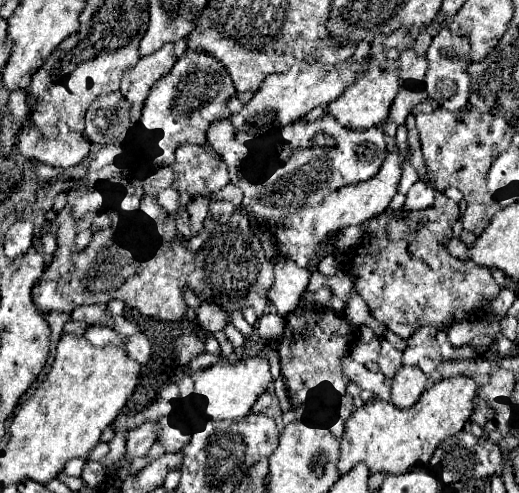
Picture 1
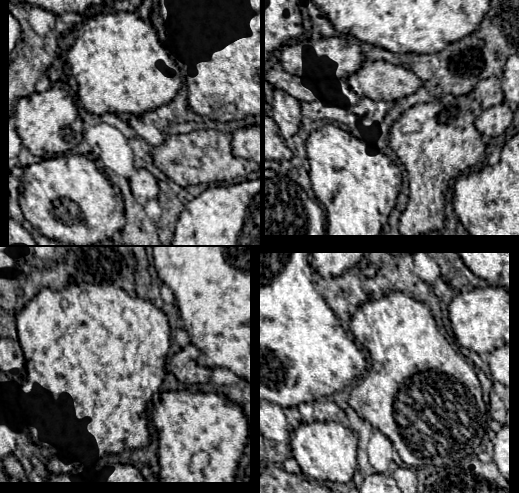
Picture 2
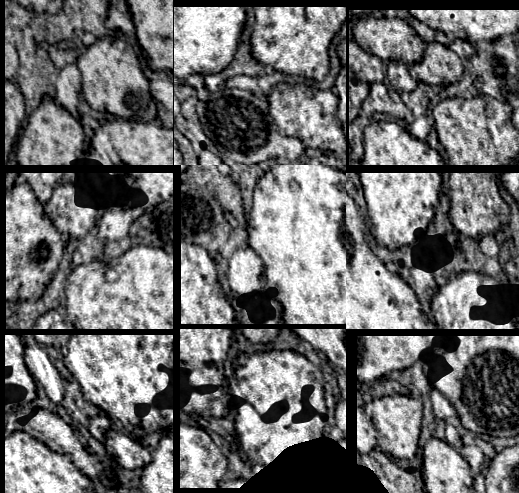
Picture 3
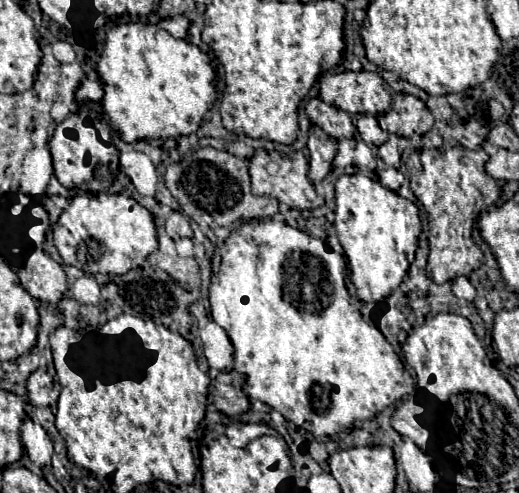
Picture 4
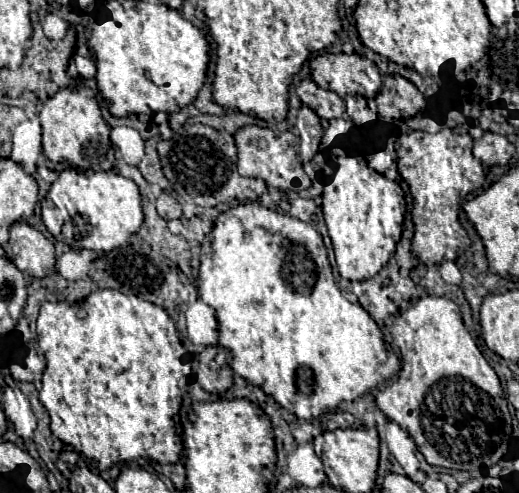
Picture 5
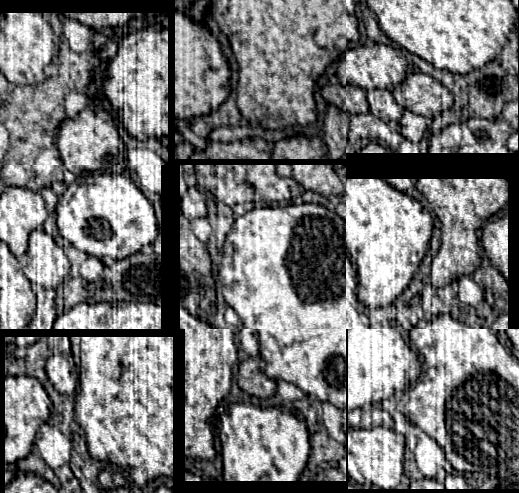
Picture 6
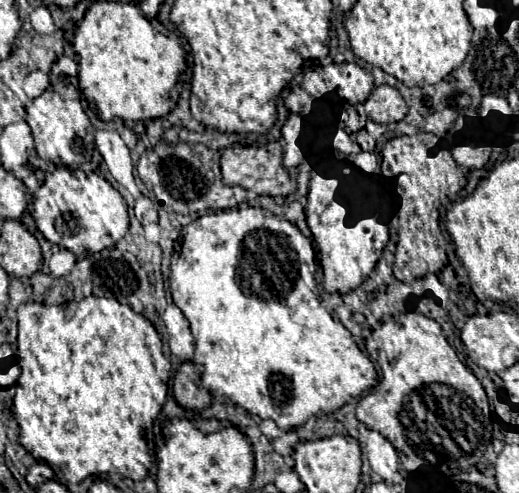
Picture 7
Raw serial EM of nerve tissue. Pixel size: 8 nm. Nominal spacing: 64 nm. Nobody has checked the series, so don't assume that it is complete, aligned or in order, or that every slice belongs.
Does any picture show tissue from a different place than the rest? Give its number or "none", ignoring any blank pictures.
1

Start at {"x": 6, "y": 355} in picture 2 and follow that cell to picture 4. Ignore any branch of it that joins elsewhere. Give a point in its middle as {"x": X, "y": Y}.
{"x": 40, "y": 395}

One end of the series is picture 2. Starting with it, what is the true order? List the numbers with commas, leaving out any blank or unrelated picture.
2, 6, 7, 4, 5, 3

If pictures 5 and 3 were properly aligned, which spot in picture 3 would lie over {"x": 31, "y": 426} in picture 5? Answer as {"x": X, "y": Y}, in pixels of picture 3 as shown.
{"x": 61, "y": 392}

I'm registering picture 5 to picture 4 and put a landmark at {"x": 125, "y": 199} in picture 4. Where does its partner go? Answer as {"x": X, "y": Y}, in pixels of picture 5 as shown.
{"x": 113, "y": 176}

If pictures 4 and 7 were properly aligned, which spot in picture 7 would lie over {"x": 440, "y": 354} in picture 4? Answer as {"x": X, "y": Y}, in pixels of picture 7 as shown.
{"x": 408, "y": 351}

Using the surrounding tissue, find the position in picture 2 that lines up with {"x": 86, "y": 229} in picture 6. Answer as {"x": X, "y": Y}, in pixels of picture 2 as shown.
{"x": 52, "y": 212}

